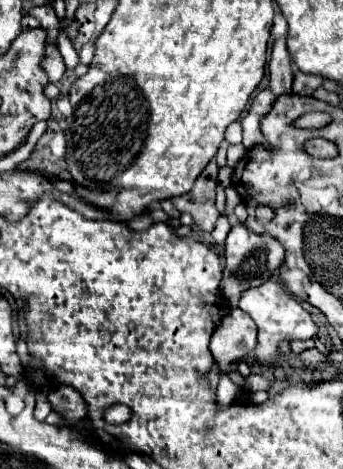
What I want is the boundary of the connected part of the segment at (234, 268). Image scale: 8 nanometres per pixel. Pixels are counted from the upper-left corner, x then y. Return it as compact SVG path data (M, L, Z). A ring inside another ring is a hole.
M236 224L232 226L226 238L224 256L226 256L226 268L224 268L224 280L222 280L220 290L224 298L228 300L230 308L236 308L244 290L252 286L260 286L260 282L268 280L280 268L284 260L284 248L280 248L280 242L276 242L274 238L252 234L244 224Z

